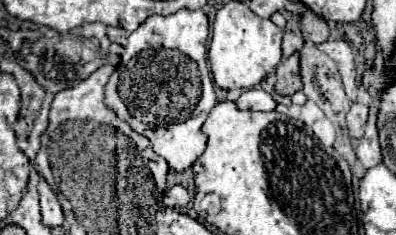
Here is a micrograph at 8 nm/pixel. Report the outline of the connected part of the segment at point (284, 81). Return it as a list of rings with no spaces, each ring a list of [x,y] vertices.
[[[298,52],[292,54],[290,58],[282,60],[280,66],[276,68],[276,94],[282,96],[292,96],[294,92],[300,90],[300,74],[298,74]]]

